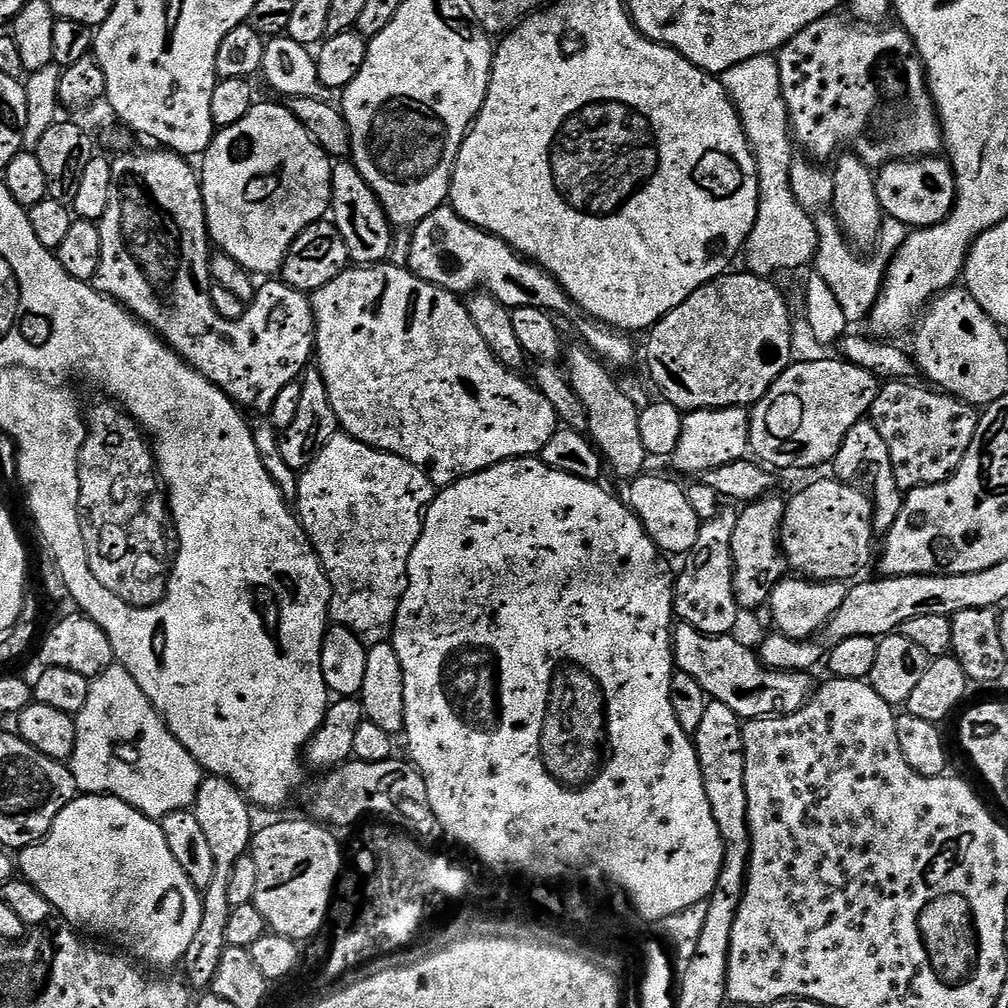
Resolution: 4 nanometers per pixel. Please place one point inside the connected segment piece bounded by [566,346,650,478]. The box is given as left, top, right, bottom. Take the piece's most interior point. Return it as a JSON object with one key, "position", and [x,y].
{"position":[612,416]}

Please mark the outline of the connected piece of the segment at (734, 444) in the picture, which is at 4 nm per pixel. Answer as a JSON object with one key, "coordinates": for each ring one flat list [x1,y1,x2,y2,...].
{"coordinates":[[711,408,710,410,698,410,687,413,682,422,682,438,678,438,678,450,670,457,678,471,688,478,702,478,707,472,718,470,720,466,726,466,735,460,745,459,749,455,750,445,750,412,748,408]]}

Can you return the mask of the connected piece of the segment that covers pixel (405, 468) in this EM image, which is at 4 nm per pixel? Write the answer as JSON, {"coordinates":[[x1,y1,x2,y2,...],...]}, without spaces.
{"coordinates":[[337,434,334,438,330,438,330,442,326,442,322,454,318,454,318,458,314,458,312,465,299,473,294,508,300,517,300,523,304,525,304,533,310,538,310,542,322,562,324,572,332,587,331,623,340,624,343,628,350,629,355,636,359,636,365,646,386,644,392,639,392,623,396,621,398,606,402,602,404,591,408,588,408,559,422,534,424,513,427,512,428,505,436,497,437,491,437,485,432,483,430,477,406,458,383,452,381,448,372,448,347,434]]}

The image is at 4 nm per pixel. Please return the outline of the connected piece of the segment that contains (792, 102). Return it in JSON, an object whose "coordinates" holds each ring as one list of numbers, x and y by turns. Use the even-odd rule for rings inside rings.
{"coordinates":[[840,14,823,16,818,22,806,26,790,42,786,42,778,53,778,63,780,65,780,81,782,82,782,92,784,101,788,107,788,117,792,122,792,135,795,143,800,144,805,153,813,161,831,161,841,150,851,150,858,159,869,168,879,170,885,164,893,164,898,160,918,160,925,156,935,156,944,148,944,134,940,130,940,118,936,115,936,106,932,103,932,92,928,88,928,78,924,70,924,63,920,61,920,56,916,53,916,44,910,38,910,34,899,26,865,26,851,19,843,20]]}

